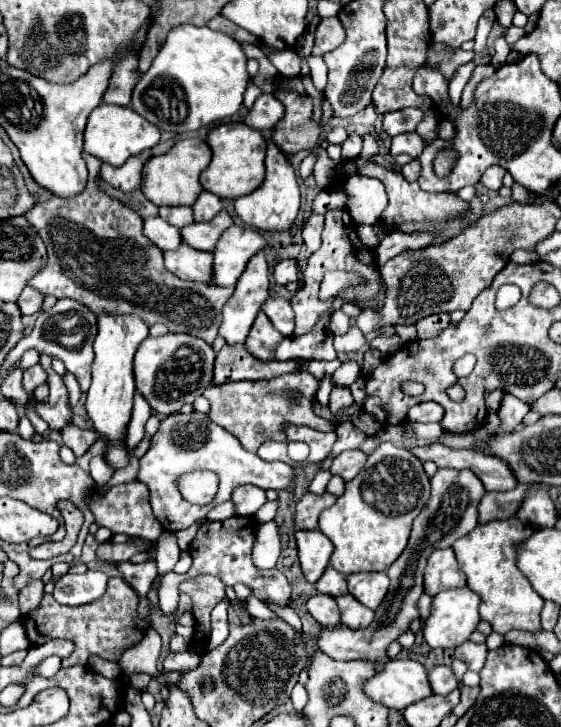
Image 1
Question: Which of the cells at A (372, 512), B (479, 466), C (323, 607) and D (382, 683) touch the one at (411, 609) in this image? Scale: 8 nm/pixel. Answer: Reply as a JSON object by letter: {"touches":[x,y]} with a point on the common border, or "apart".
{"A":{"touches":[411,526]},"B":{"touches":[468,470]},"C":{"touches":[333,627]},"D":{"touches":[384,667]}}

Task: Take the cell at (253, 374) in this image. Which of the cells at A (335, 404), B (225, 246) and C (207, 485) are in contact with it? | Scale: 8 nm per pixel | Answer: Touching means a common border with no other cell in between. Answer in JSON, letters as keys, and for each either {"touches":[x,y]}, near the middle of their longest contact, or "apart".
{"A":"apart","B":"apart","C":"apart"}

